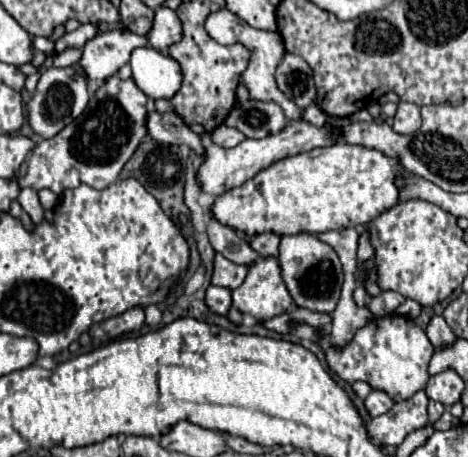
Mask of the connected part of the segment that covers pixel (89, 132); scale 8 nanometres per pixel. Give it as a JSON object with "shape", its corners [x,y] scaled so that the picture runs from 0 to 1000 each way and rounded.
{"shape":[[[226,171],[201,197],[184,241],[154,271],[132,280],[115,302],[77,315],[60,341],[56,385],[34,398],[73,416],[107,411],[120,425],[128,425],[132,411],[162,411],[171,398],[205,416],[235,407],[312,298],[312,223],[316,210],[282,171]]]}

